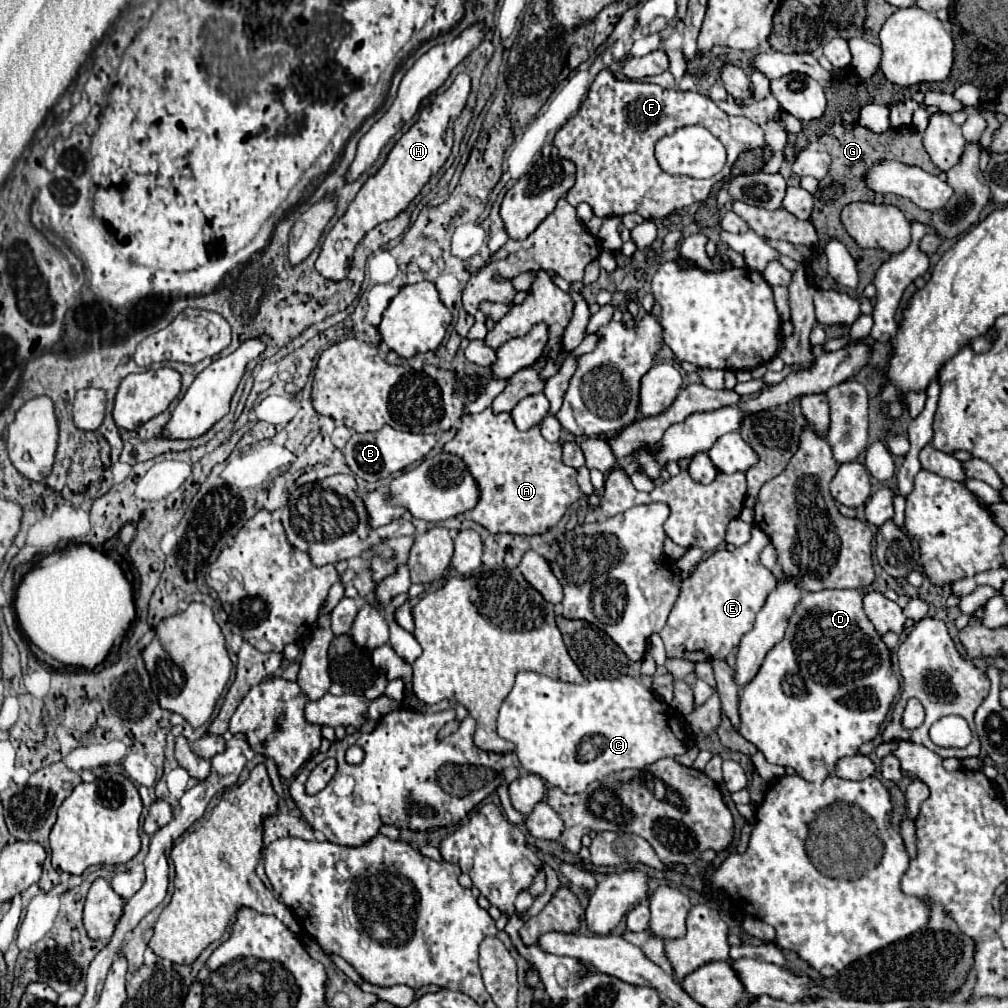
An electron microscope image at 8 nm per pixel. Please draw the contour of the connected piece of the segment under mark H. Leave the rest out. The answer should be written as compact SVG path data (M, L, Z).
M458 73L454 83L442 95L436 95L432 103L420 111L416 125L412 125L398 139L382 169L374 177L368 177L368 181L362 185L358 195L348 205L346 213L336 221L336 225L328 231L322 243L320 257L316 259L316 271L324 279L344 281L348 277L352 253L358 241L368 231L372 231L378 223L394 219L402 211L406 211L412 199L420 193L424 183L430 179L430 175L434 175L444 165L452 149L452 123L462 113L468 93L470 93L470 77L466 73Z

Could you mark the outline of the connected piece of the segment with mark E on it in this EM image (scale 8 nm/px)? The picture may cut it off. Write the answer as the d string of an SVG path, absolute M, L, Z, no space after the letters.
M754 527L752 539L746 545L714 551L708 559L696 565L696 569L682 581L680 597L660 631L668 657L680 657L694 663L726 659L726 655L740 643L742 635L752 629L756 613L776 589L776 577L758 561L760 551L768 543L768 535L760 531L760 527Z

